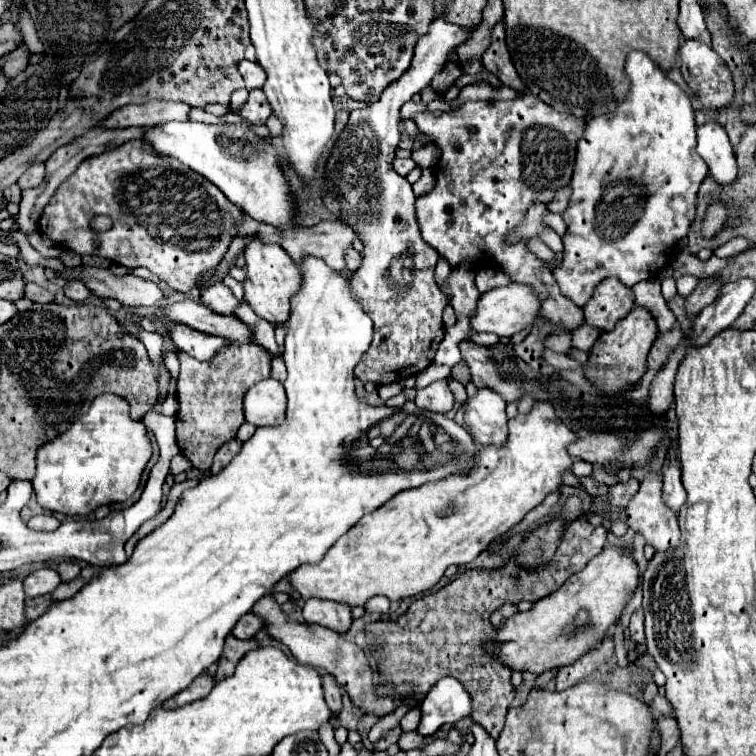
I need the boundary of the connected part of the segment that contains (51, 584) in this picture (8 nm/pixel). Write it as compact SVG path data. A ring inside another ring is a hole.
M40 568L24 578L24 592L26 596L42 596L50 594L58 584L60 584L58 572L54 572L52 568Z

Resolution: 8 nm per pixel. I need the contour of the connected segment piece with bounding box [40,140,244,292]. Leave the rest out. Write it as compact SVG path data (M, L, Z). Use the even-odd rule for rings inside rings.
M132 140L100 156L84 160L78 166L78 170L60 184L60 188L44 208L40 216L40 230L50 240L62 244L72 252L78 254L98 252L100 256L112 260L114 264L122 264L130 270L144 266L150 272L154 272L162 282L166 282L168 288L176 292L190 292L200 272L206 272L208 268L216 268L220 264L232 238L238 236L242 220L244 216L238 210L238 206L234 206L210 180L196 174L192 168L184 166L176 158L156 154L150 148L150 144L144 144L142 140ZM134 148L144 150L144 160L140 166L130 160L130 152ZM98 214L112 218L114 222L112 230L102 234L90 230L90 220ZM94 238L100 240L98 248L94 244Z

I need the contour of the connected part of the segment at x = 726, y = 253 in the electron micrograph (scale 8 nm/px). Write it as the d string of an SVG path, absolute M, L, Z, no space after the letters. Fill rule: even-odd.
M737 237L733 238L725 245L715 249L713 251L713 254L719 258L727 258L738 254L739 252L748 248L748 246L750 246L750 244L748 243L745 244L744 238Z

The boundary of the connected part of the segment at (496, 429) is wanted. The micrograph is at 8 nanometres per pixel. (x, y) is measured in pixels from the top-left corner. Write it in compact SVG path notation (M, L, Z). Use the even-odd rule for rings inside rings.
M478 390L466 404L464 422L482 446L502 446L508 440L506 402L492 390Z

